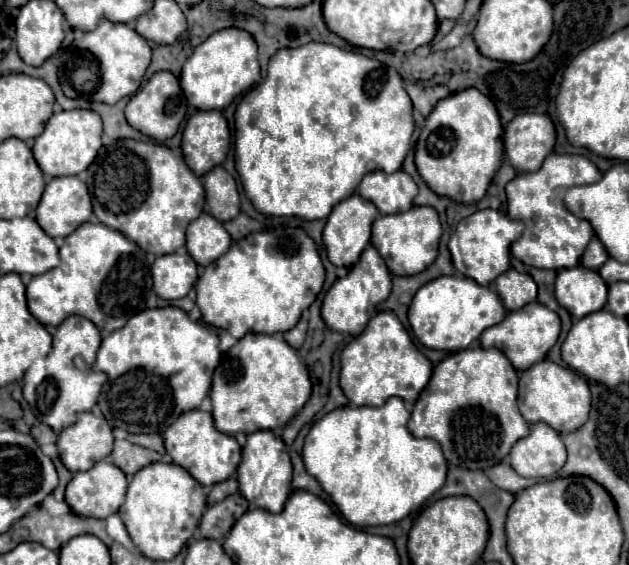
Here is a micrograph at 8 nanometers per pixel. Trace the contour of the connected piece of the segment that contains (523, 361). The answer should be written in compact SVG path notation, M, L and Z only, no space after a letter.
M532 302L532 304L528 304L520 310L508 312L506 318L500 324L490 326L488 330L484 330L484 334L480 336L480 344L482 344L482 348L502 350L508 356L508 360L512 362L512 366L518 372L524 372L530 366L534 366L536 362L546 358L548 350L556 344L558 336L560 336L560 318L558 318L558 314L548 310L540 302Z

